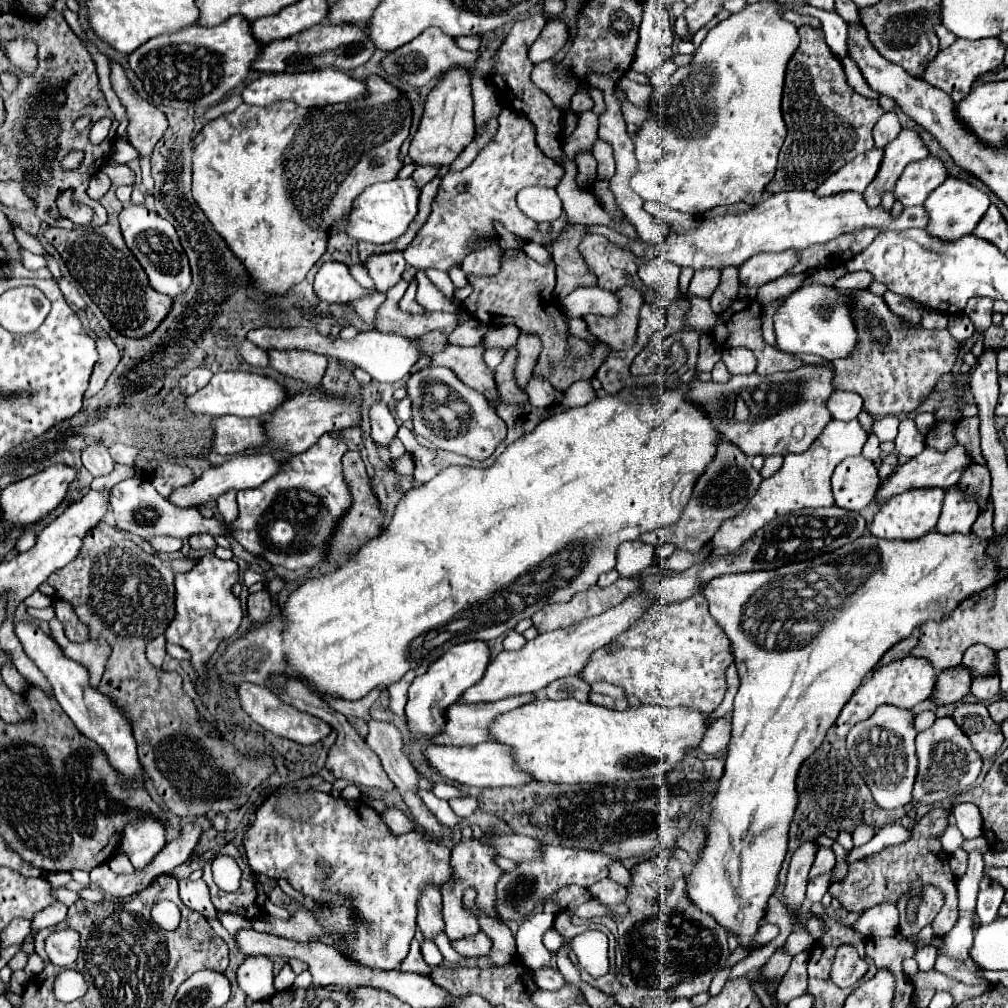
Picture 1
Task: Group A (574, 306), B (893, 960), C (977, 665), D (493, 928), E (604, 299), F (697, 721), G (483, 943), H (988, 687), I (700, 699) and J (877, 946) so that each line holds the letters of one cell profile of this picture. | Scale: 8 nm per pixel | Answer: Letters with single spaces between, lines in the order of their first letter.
A E
B J
C
D
F
G
H
I

